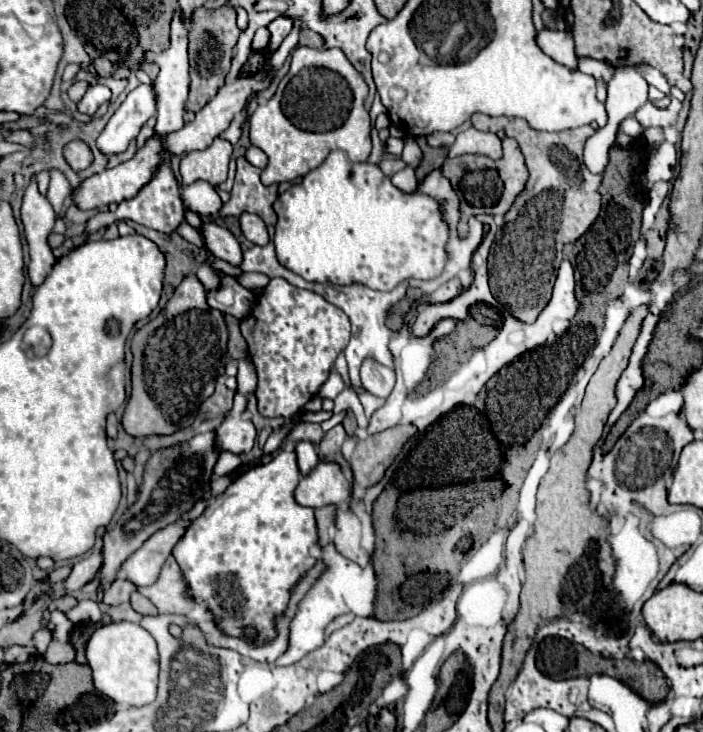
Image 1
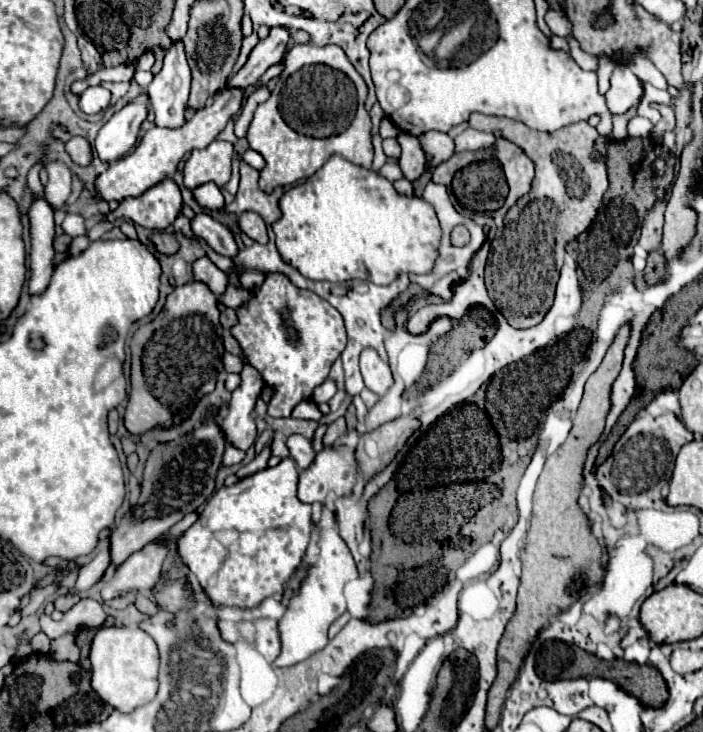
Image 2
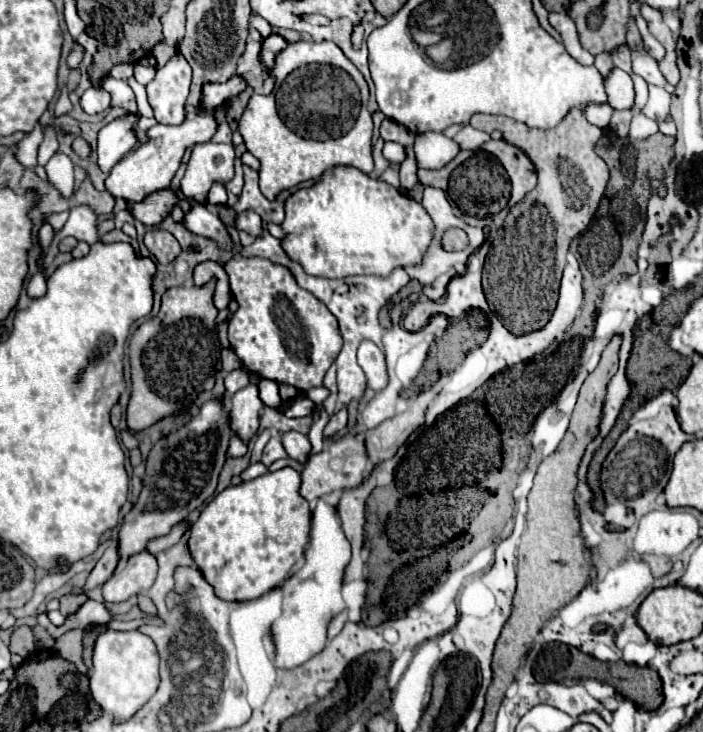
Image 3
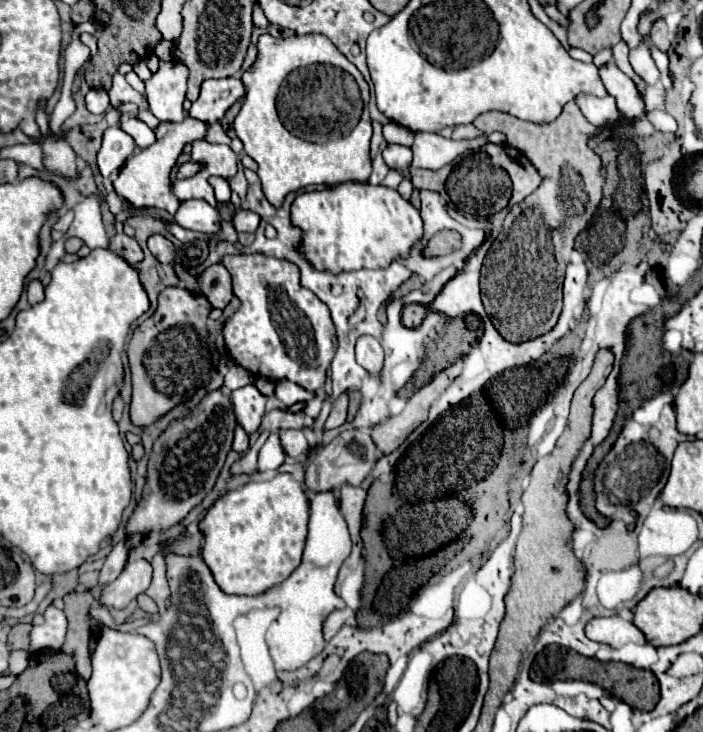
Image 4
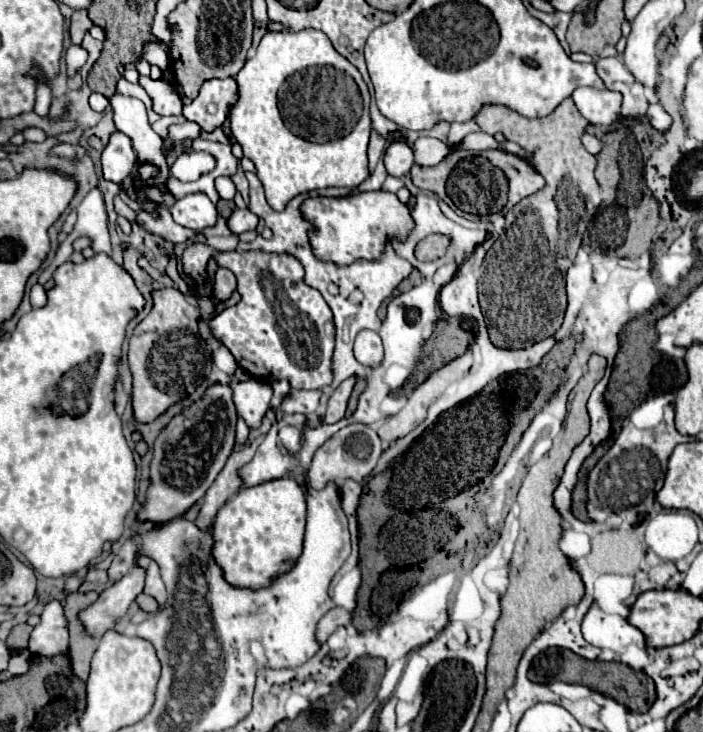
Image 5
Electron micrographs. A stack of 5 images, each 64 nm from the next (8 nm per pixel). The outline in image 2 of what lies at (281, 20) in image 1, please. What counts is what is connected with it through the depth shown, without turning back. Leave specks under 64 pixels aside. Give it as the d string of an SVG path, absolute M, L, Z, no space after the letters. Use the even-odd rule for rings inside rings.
M270 28L270 36L256 44L252 54L248 56L248 62L232 76L228 86L246 88L250 84L256 84L260 76L282 58L288 40L290 40L288 28Z

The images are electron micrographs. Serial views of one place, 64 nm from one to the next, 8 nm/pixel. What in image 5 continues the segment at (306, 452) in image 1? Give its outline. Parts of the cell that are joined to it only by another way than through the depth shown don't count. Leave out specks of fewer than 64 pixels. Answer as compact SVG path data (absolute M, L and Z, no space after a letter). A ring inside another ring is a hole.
M284 426L284 428L280 428L278 438L280 438L280 442L284 444L284 448L288 452L292 452L292 454L300 452L300 448L302 448L302 430L298 430L294 426Z

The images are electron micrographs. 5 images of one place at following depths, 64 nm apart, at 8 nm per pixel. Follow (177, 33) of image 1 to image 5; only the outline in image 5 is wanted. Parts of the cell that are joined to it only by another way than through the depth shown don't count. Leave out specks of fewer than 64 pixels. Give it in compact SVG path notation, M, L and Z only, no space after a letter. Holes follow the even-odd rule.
M169 68L165 69L162 74L164 75L160 80L140 76L140 86L152 98L152 108L156 114L160 114L160 116L182 116L180 84L172 77L173 73L171 70L169 71Z

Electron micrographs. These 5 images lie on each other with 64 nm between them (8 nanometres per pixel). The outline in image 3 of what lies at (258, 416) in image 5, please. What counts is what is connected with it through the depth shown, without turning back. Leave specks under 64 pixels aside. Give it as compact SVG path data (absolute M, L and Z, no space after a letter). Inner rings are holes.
M250 372L248 386L240 388L232 396L230 424L244 444L248 444L252 436L256 436L258 432L258 412L262 408L262 400L258 398L258 382L260 382L260 376Z

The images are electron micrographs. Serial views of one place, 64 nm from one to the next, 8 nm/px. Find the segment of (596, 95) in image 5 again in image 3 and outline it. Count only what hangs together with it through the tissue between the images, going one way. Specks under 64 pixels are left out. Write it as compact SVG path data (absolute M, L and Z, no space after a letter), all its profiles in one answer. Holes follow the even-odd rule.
M590 104L584 108L584 116L590 124L594 126L606 126L610 122L610 116L612 116L612 108L608 104L602 104L602 106L596 106L596 104Z

